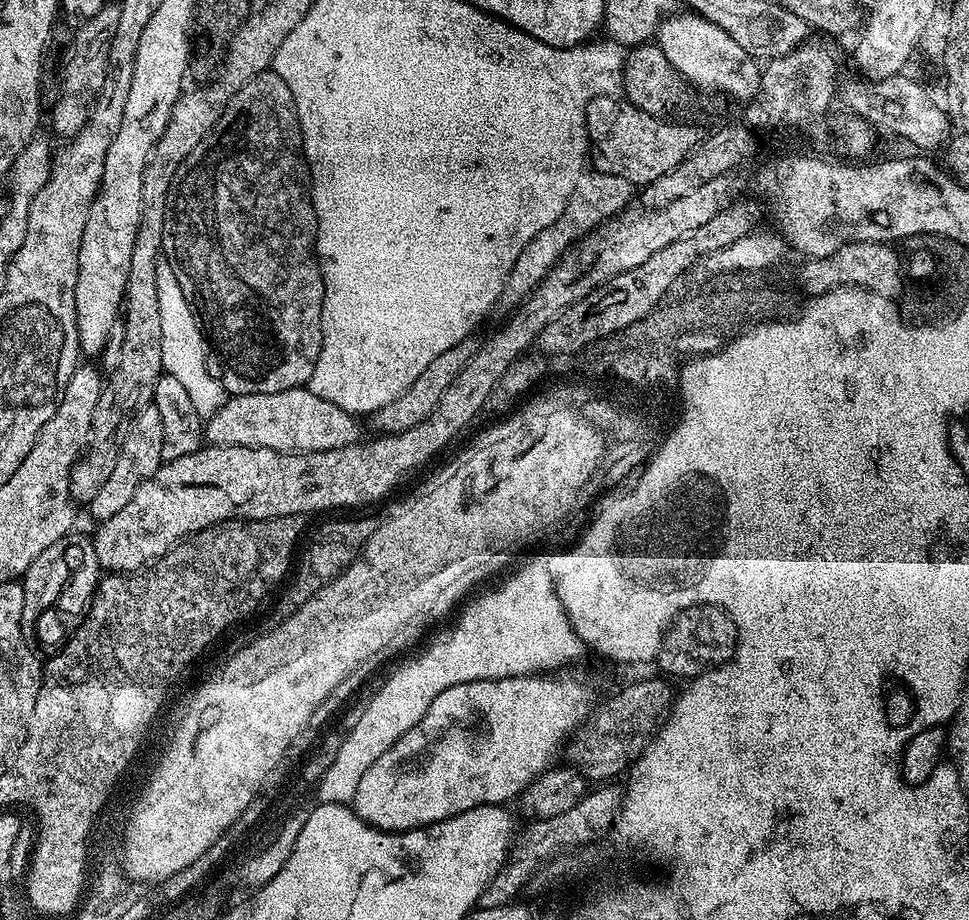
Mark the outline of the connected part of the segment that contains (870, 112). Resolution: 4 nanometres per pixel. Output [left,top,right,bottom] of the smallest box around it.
[848,74,950,149]

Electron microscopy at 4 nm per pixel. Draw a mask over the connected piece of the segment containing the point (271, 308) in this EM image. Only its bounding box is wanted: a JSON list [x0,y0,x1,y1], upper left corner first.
[163,71,327,396]

